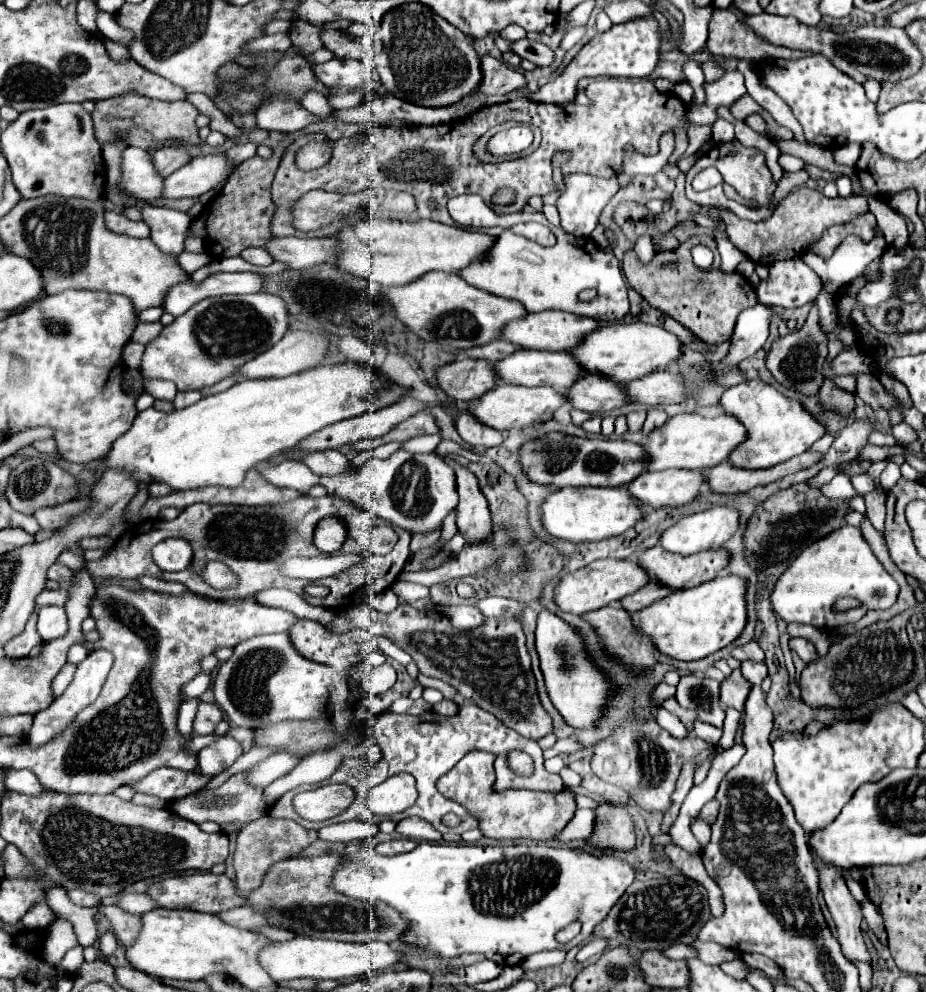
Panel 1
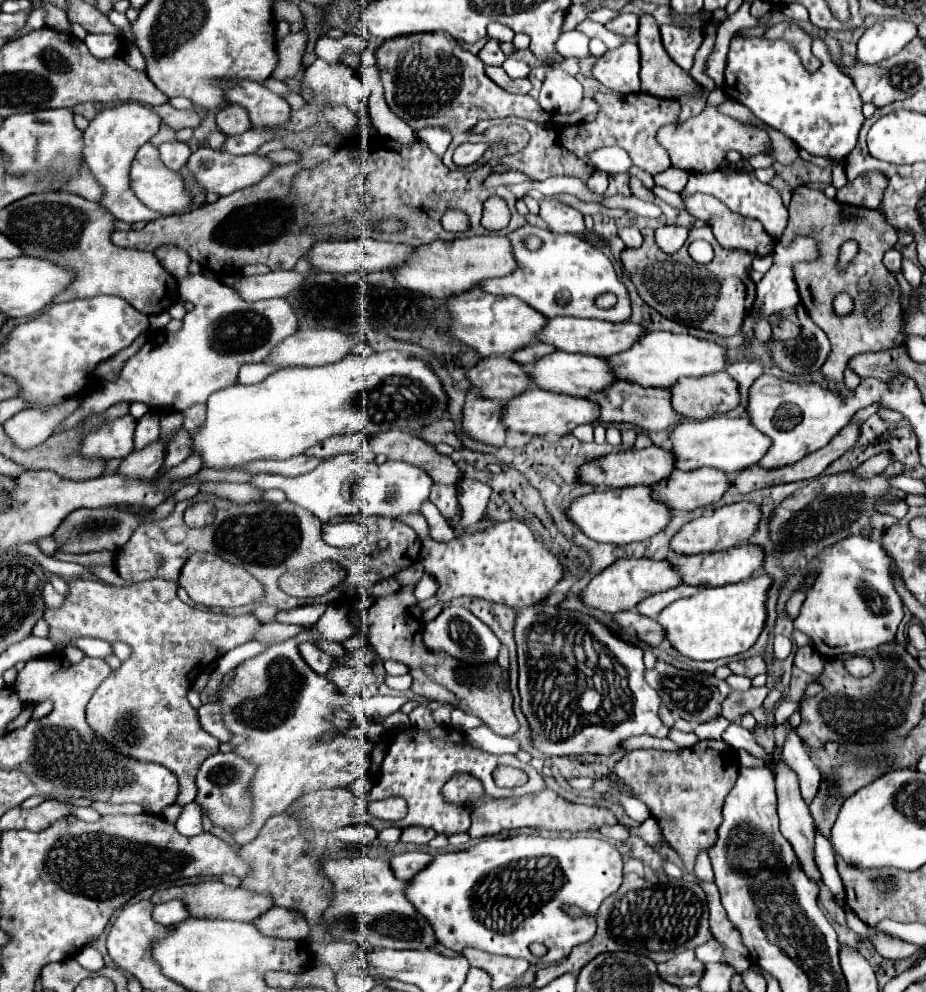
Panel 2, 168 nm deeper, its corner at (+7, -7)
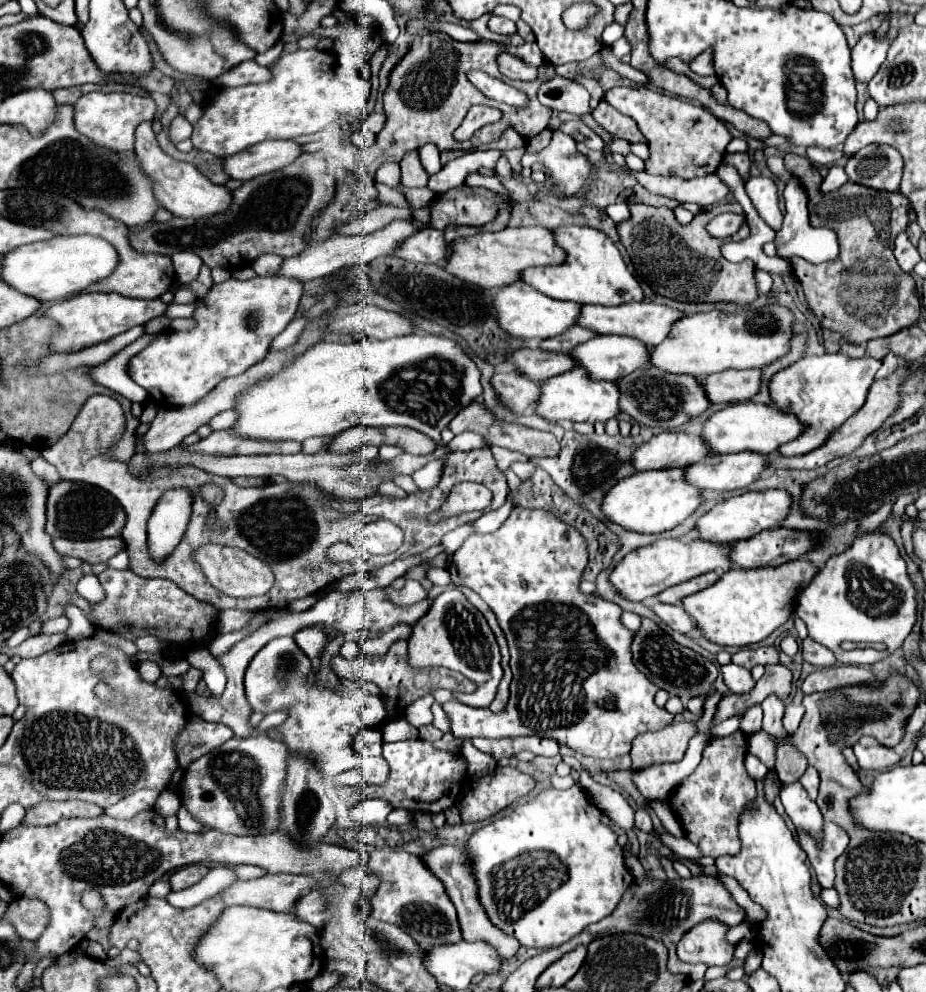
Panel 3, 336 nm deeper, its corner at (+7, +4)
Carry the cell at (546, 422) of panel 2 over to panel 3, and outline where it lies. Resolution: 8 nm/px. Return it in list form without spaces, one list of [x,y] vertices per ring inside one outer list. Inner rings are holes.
[[[577,366],[575,370],[569,370],[561,376],[553,376],[543,382],[537,414],[551,420],[573,420],[573,422],[607,422],[619,414],[619,388],[615,382],[605,380],[589,380],[589,374],[585,368]]]

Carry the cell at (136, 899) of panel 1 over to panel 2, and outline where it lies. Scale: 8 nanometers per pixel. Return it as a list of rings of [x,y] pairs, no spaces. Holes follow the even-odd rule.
[[[173,899],[173,901],[167,901],[167,903],[153,907],[153,919],[161,925],[173,925],[173,923],[179,923],[187,917],[189,917],[189,913],[179,899]]]

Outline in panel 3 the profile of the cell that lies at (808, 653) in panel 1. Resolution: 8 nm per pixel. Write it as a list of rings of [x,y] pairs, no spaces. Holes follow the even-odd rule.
[[[805,638],[803,644],[801,644],[801,654],[803,654],[803,660],[817,666],[817,668],[827,668],[827,666],[833,666],[837,664],[833,652],[821,644],[817,644],[815,640],[811,638]]]

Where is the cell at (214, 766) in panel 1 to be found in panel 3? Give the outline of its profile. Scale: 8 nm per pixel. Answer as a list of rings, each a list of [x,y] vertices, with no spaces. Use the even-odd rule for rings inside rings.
[[[267,736],[231,738],[185,768],[179,798],[205,828],[233,836],[275,832],[281,824],[281,788],[285,788],[287,756],[285,744]]]

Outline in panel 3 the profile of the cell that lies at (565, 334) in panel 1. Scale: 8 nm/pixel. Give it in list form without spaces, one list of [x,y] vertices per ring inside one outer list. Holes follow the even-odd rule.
[[[629,302],[629,304],[619,304],[619,306],[599,306],[599,304],[585,304],[581,310],[581,316],[577,320],[579,326],[589,328],[597,334],[619,334],[619,336],[631,336],[637,340],[643,340],[645,344],[661,344],[665,336],[671,332],[671,324],[687,316],[685,312],[665,306],[665,304],[655,304],[655,302]]]

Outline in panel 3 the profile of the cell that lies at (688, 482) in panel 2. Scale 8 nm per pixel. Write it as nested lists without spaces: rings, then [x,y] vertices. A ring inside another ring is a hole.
[[[737,452],[737,454],[711,454],[701,462],[687,468],[691,484],[703,490],[741,490],[755,482],[763,470],[769,468],[771,458],[761,452]]]

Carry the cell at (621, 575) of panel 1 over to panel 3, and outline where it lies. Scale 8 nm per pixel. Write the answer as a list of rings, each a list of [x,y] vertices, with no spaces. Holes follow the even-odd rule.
[[[657,540],[649,546],[637,548],[635,552],[627,554],[619,566],[611,574],[613,586],[629,600],[645,600],[653,598],[659,592],[681,584],[685,580],[691,580],[695,576],[701,576],[711,570],[727,572],[733,566],[729,560],[729,544],[713,544],[705,540],[695,540],[689,544],[683,544],[681,540]]]

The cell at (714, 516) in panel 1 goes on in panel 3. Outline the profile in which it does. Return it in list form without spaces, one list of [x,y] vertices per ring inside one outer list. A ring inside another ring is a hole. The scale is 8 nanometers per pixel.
[[[765,490],[765,492],[745,492],[741,496],[719,502],[711,512],[699,518],[697,528],[701,532],[701,540],[713,543],[731,543],[747,540],[765,529],[779,526],[791,508],[791,494],[787,490]]]

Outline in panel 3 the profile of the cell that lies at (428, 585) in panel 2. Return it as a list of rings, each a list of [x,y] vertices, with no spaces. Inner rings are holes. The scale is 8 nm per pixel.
[[[429,568],[427,576],[429,576],[429,580],[431,580],[435,586],[449,586],[449,584],[451,584],[451,574],[449,574],[449,570]]]

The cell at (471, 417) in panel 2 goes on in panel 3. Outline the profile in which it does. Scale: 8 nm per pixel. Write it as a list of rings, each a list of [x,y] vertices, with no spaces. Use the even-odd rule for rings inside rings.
[[[517,370],[497,372],[491,384],[501,396],[501,400],[517,414],[523,414],[531,404],[537,402],[537,396],[541,394],[541,384],[535,380],[529,380]]]

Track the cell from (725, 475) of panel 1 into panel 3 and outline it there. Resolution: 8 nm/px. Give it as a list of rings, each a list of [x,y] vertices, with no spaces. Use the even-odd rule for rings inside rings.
[[[903,366],[903,368],[899,368],[897,372],[893,372],[891,376],[883,378],[883,380],[877,380],[877,382],[873,384],[869,396],[867,396],[865,406],[863,406],[857,414],[853,414],[841,428],[837,428],[837,432],[833,432],[833,436],[831,436],[821,448],[817,448],[817,450],[813,450],[813,452],[809,452],[809,454],[805,454],[805,456],[799,456],[799,458],[785,458],[785,456],[773,458],[773,460],[771,460],[771,468],[775,468],[775,470],[777,470],[777,468],[797,468],[797,470],[801,470],[801,468],[817,468],[817,466],[825,466],[825,464],[831,462],[833,458],[853,454],[853,452],[863,444],[863,440],[865,440],[867,436],[871,436],[871,434],[899,408],[899,404],[901,404],[899,388],[901,388],[901,384],[905,382],[907,376],[909,376],[909,368]]]

